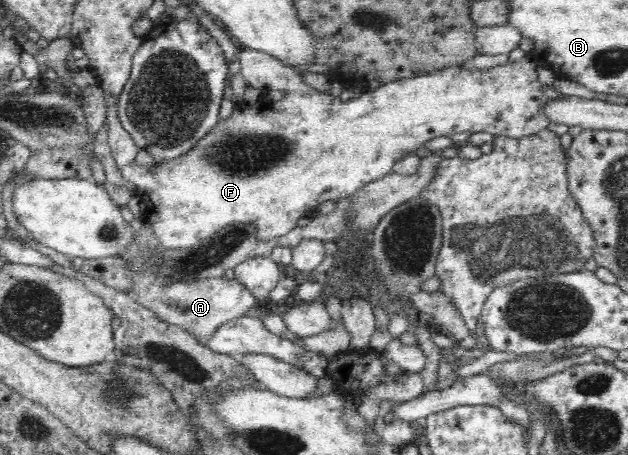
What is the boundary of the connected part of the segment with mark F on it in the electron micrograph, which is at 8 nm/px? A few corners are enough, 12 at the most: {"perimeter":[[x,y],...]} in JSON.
{"perimeter":[[280,62],[188,152],[120,170],[170,250],[268,240],[434,138],[548,129],[537,62],[340,100]]}

